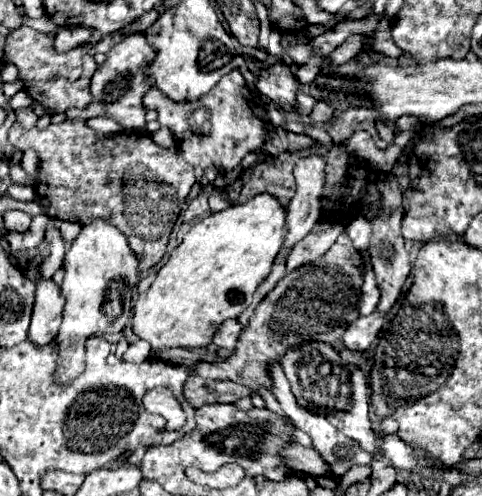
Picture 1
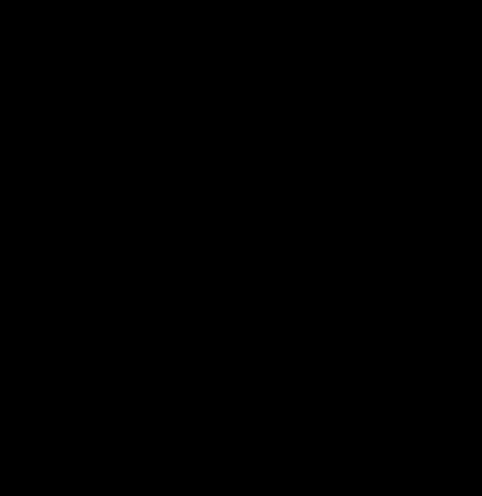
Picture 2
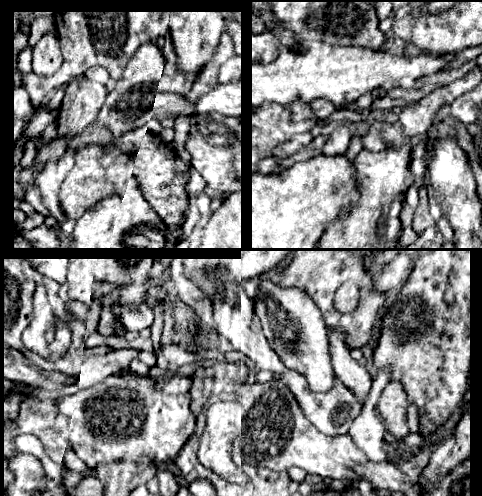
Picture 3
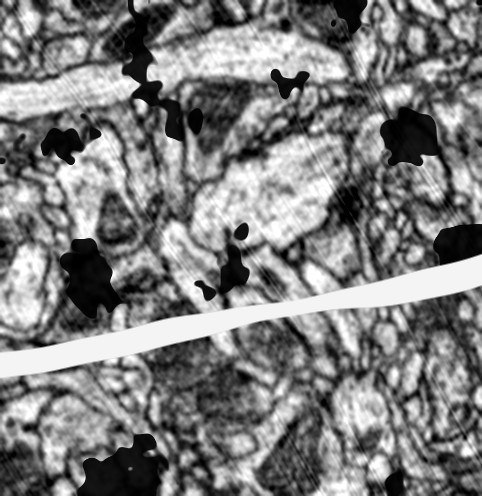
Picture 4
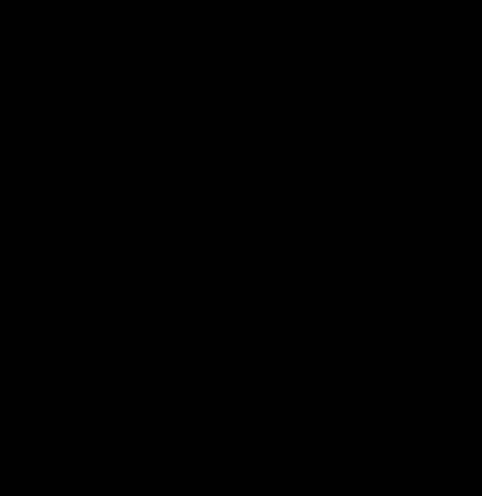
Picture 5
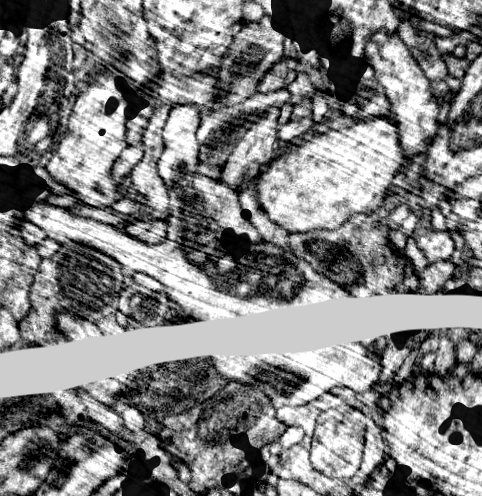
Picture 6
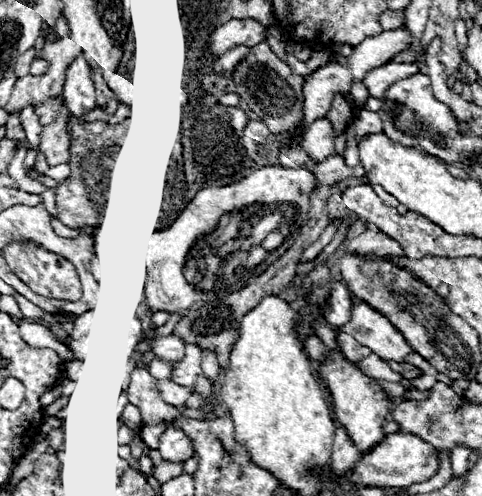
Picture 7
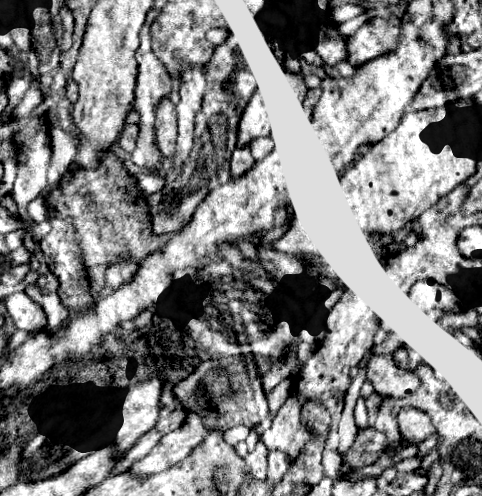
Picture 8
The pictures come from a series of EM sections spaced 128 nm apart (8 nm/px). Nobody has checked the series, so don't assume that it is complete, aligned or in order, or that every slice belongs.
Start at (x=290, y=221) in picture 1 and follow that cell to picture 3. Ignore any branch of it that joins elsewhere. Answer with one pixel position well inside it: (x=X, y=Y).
(x=338, y=141)

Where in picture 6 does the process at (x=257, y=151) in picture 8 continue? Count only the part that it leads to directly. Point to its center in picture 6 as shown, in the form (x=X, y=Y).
(x=291, y=130)

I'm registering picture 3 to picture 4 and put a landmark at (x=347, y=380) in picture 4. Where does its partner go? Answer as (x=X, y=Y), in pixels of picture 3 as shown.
(x=326, y=359)

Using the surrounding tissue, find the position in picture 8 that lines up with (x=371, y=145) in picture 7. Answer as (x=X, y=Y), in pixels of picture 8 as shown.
(x=89, y=182)

